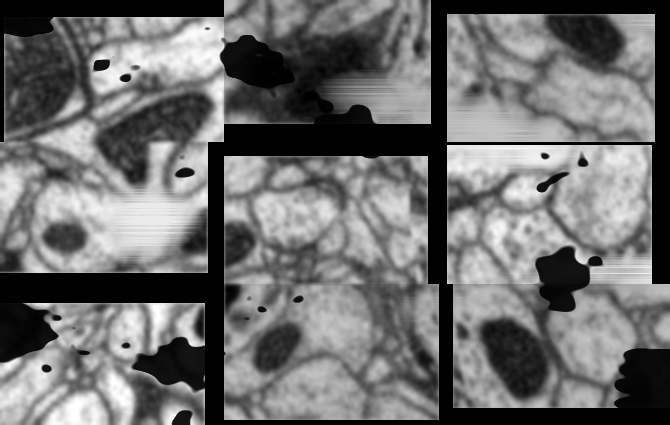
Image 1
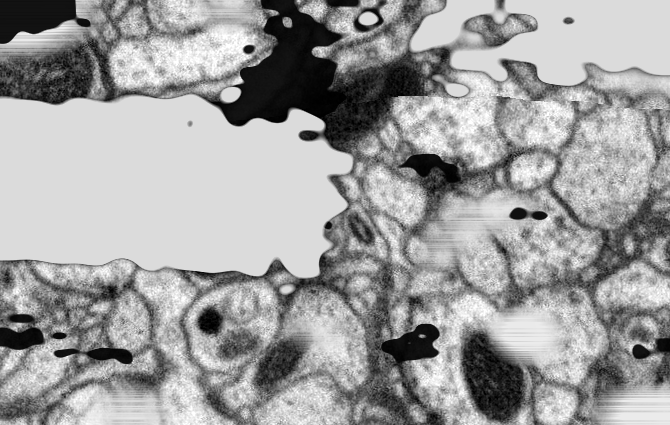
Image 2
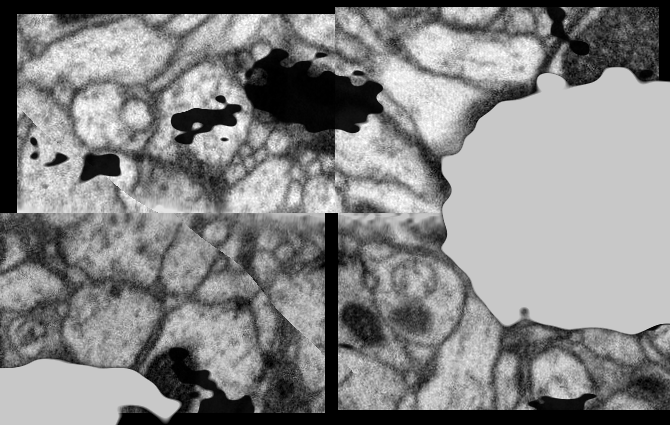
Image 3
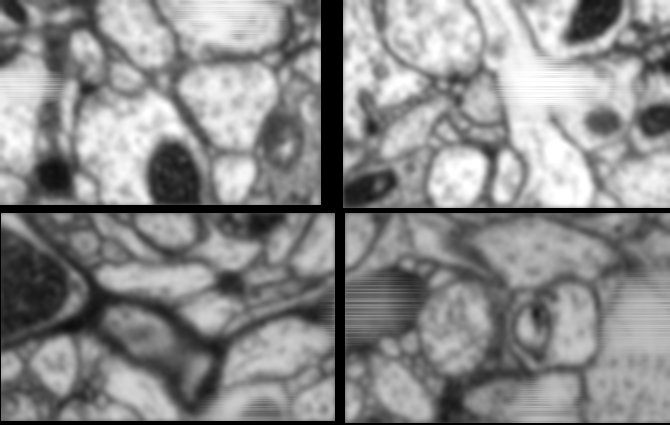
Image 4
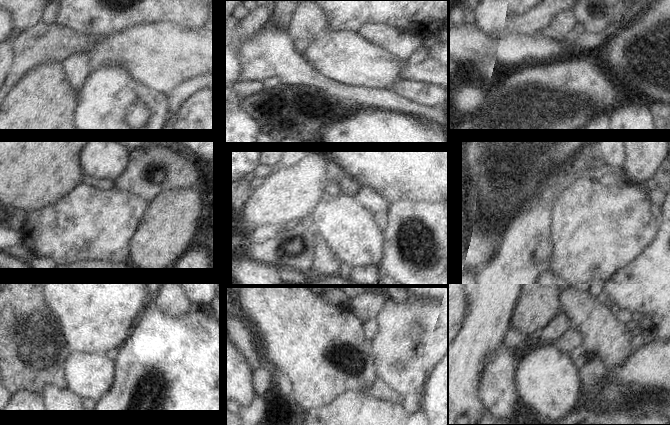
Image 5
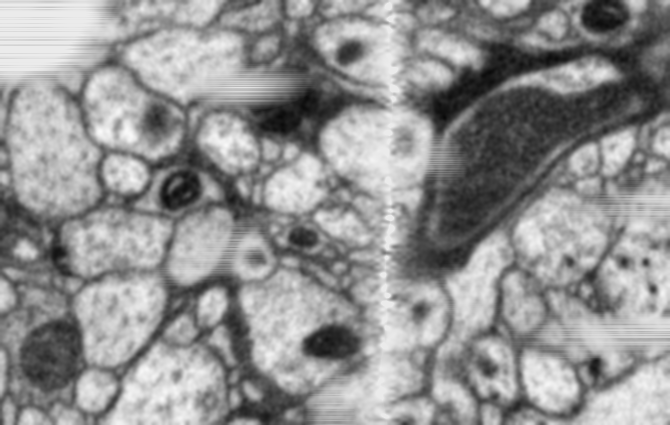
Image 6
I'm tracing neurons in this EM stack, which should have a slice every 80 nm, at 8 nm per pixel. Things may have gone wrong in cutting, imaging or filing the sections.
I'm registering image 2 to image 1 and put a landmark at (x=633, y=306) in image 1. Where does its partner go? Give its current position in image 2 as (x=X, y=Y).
(x=609, y=316)

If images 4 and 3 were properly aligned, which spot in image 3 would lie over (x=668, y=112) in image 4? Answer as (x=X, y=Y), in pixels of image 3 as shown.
(x=344, y=307)

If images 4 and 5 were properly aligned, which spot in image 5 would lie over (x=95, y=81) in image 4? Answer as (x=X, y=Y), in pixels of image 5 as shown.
(x=203, y=289)

